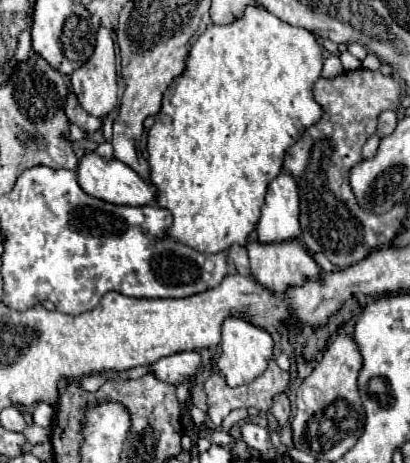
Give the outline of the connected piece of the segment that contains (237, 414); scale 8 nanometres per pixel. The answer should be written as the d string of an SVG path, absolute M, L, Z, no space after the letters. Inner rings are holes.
M234 409L226 419L224 419L224 423L222 423L222 429L224 431L230 431L230 427L234 425L234 423L238 423L238 421L242 421L244 417L248 417L248 411L246 409Z

